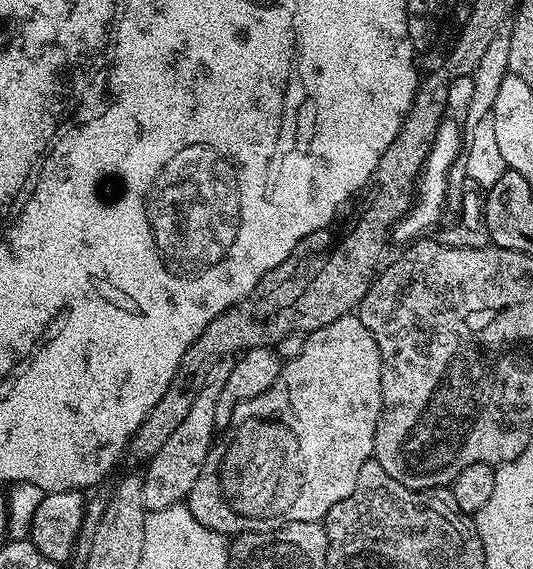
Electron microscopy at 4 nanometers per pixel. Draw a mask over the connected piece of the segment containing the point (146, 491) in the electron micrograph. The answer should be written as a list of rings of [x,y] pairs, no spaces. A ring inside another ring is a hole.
[[[207,386],[195,398],[187,418],[159,446],[159,450],[150,457],[143,468],[143,506],[149,511],[167,510],[167,506],[182,503],[199,478],[199,470],[203,470],[203,462],[207,462],[207,454],[213,448],[215,433],[218,431],[215,422],[215,406],[217,405],[218,389]]]

